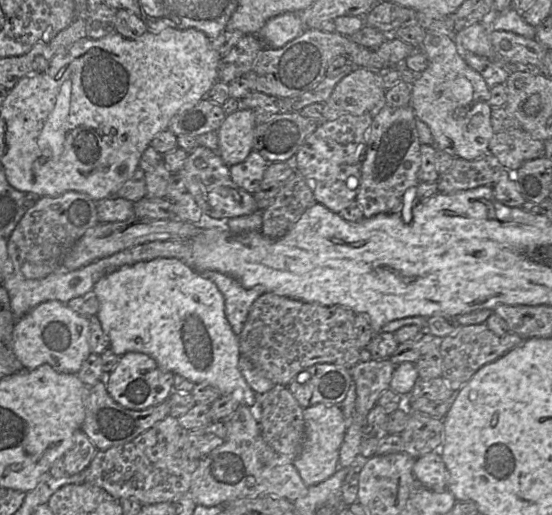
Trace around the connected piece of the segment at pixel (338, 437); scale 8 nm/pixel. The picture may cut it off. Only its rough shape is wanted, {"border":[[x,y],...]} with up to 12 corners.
{"border":[[340,406],[304,408],[293,465],[307,487],[339,468],[347,424]]}

